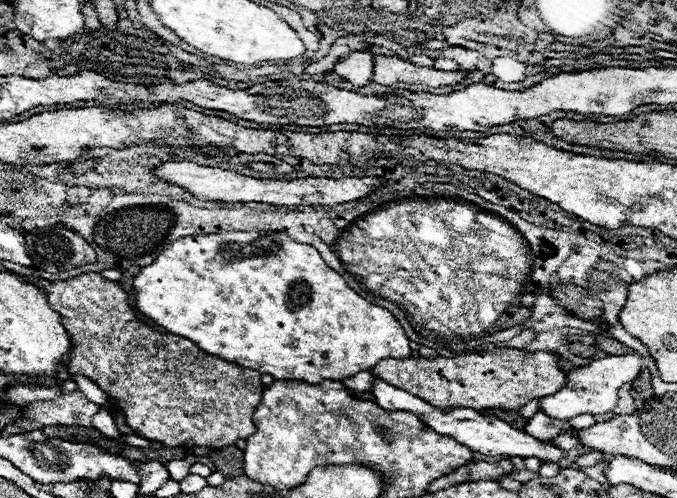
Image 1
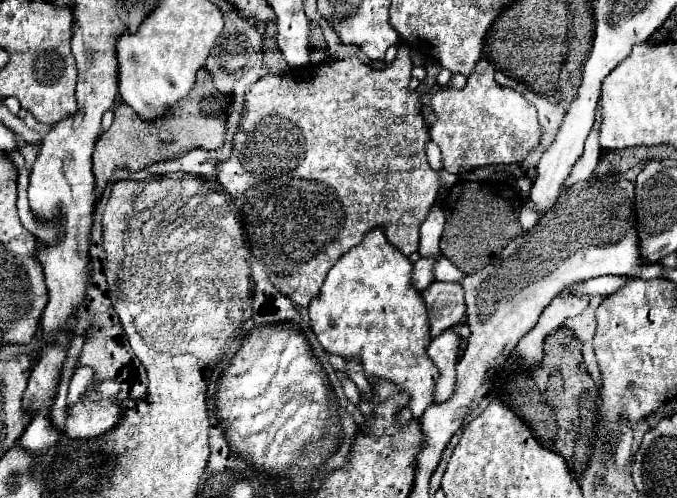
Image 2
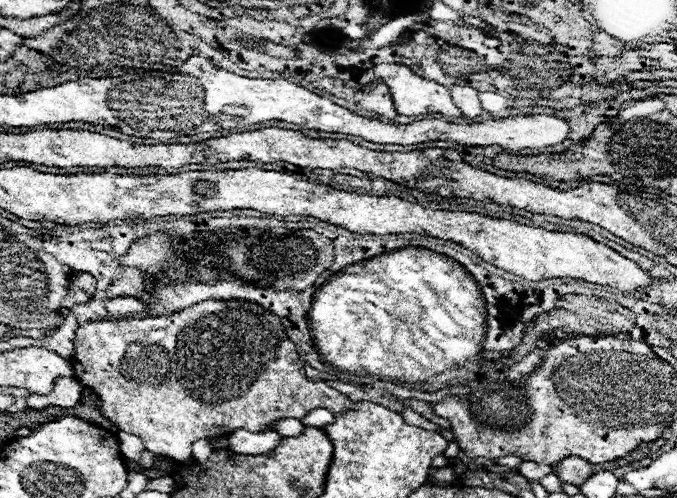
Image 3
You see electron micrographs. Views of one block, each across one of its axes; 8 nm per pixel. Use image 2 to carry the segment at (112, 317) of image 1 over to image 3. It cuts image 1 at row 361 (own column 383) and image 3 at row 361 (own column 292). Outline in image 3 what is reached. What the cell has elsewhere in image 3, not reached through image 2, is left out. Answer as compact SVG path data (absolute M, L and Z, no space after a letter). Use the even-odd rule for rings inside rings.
M206 300L156 318L82 322L76 328L70 362L74 364L74 376L98 394L102 416L112 420L118 430L138 436L146 450L178 462L192 460L192 442L200 438L230 436L238 428L266 430L276 420L304 418L316 408L338 414L356 406L354 400L324 380L310 380L278 316L244 300Z

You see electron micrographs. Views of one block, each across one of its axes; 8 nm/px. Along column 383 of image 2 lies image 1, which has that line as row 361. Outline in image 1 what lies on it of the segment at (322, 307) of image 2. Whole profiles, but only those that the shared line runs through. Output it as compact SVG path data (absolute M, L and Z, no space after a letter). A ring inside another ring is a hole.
M250 230L250 232L218 232L218 234L202 234L202 236L184 236L174 240L150 266L142 266L140 272L134 276L134 298L136 298L136 310L144 314L146 318L154 320L158 326L166 328L172 334L186 336L194 344L198 344L204 352L216 354L226 362L234 362L244 368L258 370L262 374L270 374L274 380L302 380L308 384L320 384L324 380L344 380L350 378L358 372L368 372L372 370L380 360L384 358L408 358L410 356L410 346L408 346L408 336L404 334L402 326L398 320L382 306L376 306L368 300L364 300L360 294L356 294L344 278L334 272L332 268L326 266L322 256L314 246L308 244L298 244L290 240L282 232L266 232L266 230Z

